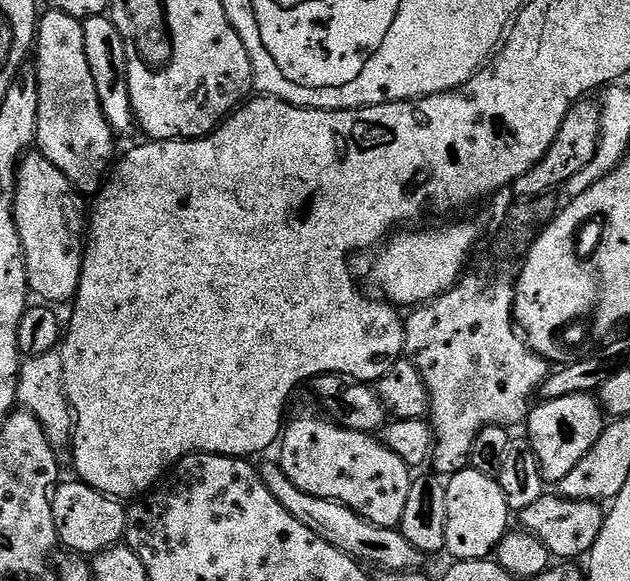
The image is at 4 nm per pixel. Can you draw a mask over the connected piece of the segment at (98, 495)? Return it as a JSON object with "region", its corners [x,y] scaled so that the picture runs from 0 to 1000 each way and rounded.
{"region":[[[98,828],[86,840],[83,890],[89,897],[94,936],[130,959],[148,959],[157,948],[192,936],[200,917],[202,874],[163,845],[129,828],[116,830]]]}

